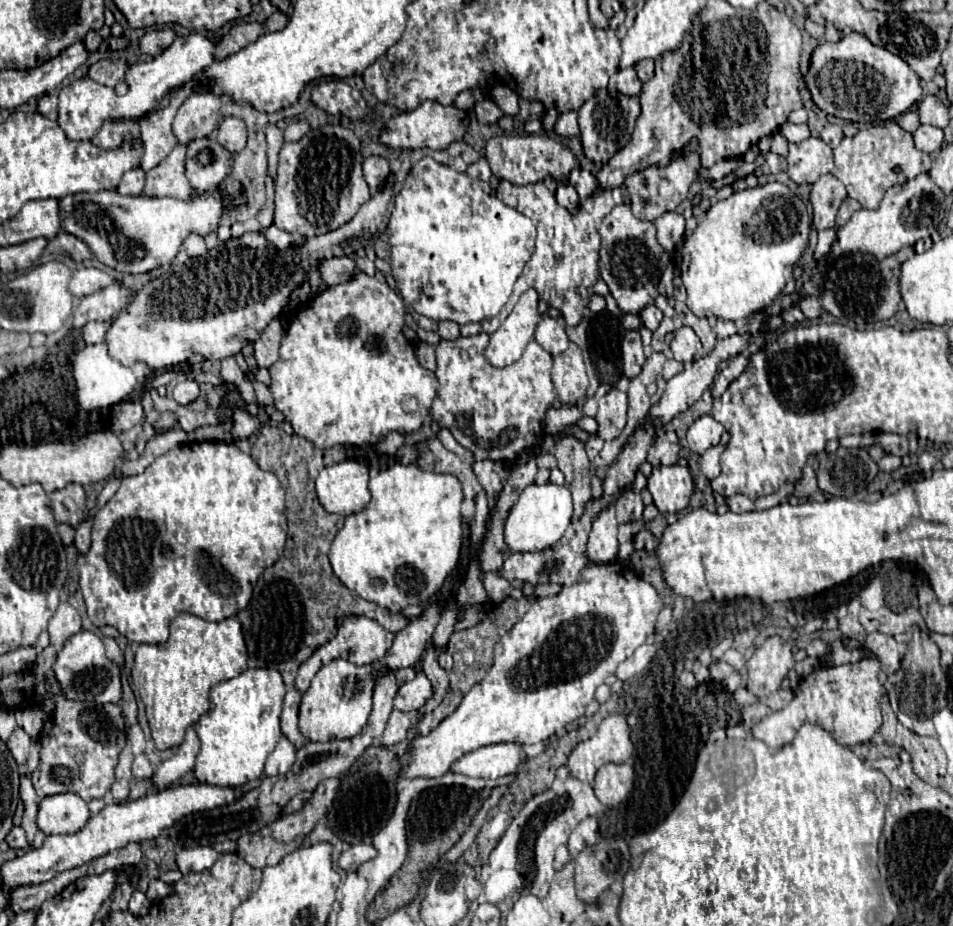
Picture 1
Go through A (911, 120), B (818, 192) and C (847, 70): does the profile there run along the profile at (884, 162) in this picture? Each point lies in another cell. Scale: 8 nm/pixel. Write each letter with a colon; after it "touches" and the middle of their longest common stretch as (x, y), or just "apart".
A: touches (903, 127)
B: touches (840, 181)
C: touches (878, 120)

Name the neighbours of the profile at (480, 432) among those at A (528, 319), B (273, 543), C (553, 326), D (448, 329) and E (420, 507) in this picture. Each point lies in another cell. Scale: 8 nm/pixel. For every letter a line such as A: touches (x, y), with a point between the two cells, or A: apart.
A: touches (506, 365)
B: apart
C: touches (543, 347)
D: touches (450, 340)
E: apart

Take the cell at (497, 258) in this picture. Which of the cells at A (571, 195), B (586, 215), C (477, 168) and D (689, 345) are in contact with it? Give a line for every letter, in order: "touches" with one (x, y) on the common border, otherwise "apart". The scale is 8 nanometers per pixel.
A: apart
B: touches (527, 260)
C: touches (475, 178)
D: apart

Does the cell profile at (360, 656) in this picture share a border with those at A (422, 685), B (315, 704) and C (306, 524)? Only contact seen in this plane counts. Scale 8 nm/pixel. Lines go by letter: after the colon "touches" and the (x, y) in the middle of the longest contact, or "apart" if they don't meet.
A: apart
B: touches (331, 661)
C: touches (336, 633)

